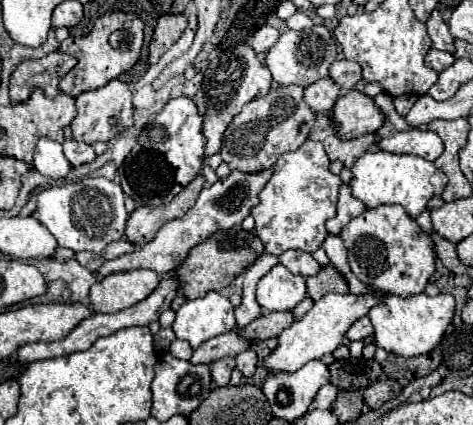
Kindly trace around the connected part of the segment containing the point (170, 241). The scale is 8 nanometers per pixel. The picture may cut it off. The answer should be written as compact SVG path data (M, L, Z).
M234 170L228 178L220 178L216 184L204 186L200 196L198 196L198 200L196 200L196 204L182 218L164 224L158 230L154 240L150 240L148 244L136 248L134 252L124 254L124 256L114 258L114 260L106 260L100 266L100 270L96 270L96 280L100 282L110 274L128 272L128 270L140 270L140 268L152 270L152 272L156 272L160 276L166 276L168 272L172 272L176 268L176 264L180 264L188 256L192 246L204 242L208 236L212 236L218 230L228 230L228 228L240 224L250 214L250 208L258 204L258 194L264 188L264 184L268 182L268 176L272 176L272 170L260 172L256 176L248 176L244 172Z

